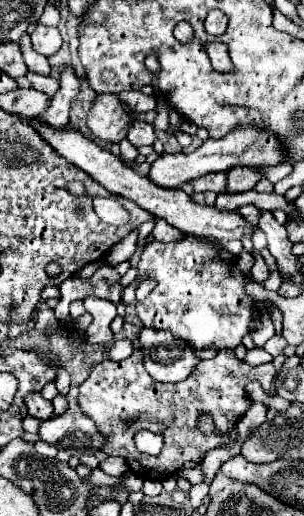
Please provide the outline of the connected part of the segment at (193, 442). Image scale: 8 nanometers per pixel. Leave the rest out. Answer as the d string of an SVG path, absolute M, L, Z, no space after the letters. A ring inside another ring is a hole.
M224 348L222 352L218 352L212 360L200 360L200 364L192 370L192 374L182 380L182 382L176 382L176 384L164 384L164 382L156 382L150 378L150 374L146 372L146 368L142 366L142 350L134 350L132 356L128 356L126 360L120 360L120 362L112 362L112 360L106 360L98 366L92 368L90 376L86 382L80 384L80 394L78 394L78 402L82 406L82 410L92 418L96 420L96 426L100 432L104 434L110 434L108 438L108 444L104 446L104 452L108 456L122 456L130 470L134 474L138 474L142 480L158 480L160 474L174 474L176 470L184 468L188 462L194 462L194 464L200 464L202 456L210 450L210 448L216 448L224 438L222 434L226 434L236 422L238 418L250 408L250 398L246 396L246 390L244 386L252 380L260 380L260 384L264 386L266 392L270 392L270 386L272 386L272 378L274 378L274 366L272 364L262 364L262 366L248 366L246 362L238 360L234 356L232 350ZM122 414L138 414L138 422L134 422L132 426L124 426L120 416ZM200 414L212 414L214 422L216 422L216 434L202 434L202 430L198 428L198 416ZM140 428L146 428L154 434L160 434L164 438L164 446L162 446L162 452L158 456L150 456L150 454L140 454L136 444L134 444L134 434L140 430Z

